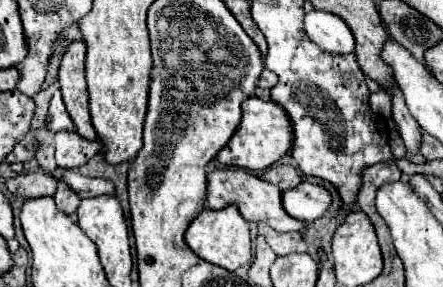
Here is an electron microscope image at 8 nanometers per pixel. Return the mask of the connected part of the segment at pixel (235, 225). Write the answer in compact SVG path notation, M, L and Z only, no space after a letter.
M229 204L223 210L211 210L205 208L187 228L185 242L189 248L203 260L223 266L225 270L237 270L239 266L247 264L251 260L251 240L249 240L249 224L243 220L235 204Z

